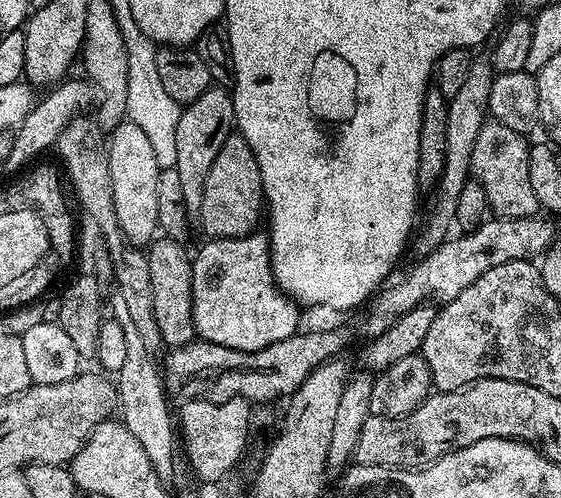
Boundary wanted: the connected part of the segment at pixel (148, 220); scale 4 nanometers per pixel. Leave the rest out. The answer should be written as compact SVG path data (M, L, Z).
M125 119L108 133L106 154L108 155L108 175L112 179L112 203L116 211L116 223L120 227L122 234L133 245L139 247L149 246L159 232L158 216L156 215L156 182L160 180L156 154L154 154L150 141L144 136L144 130L141 127L136 127L136 123Z

